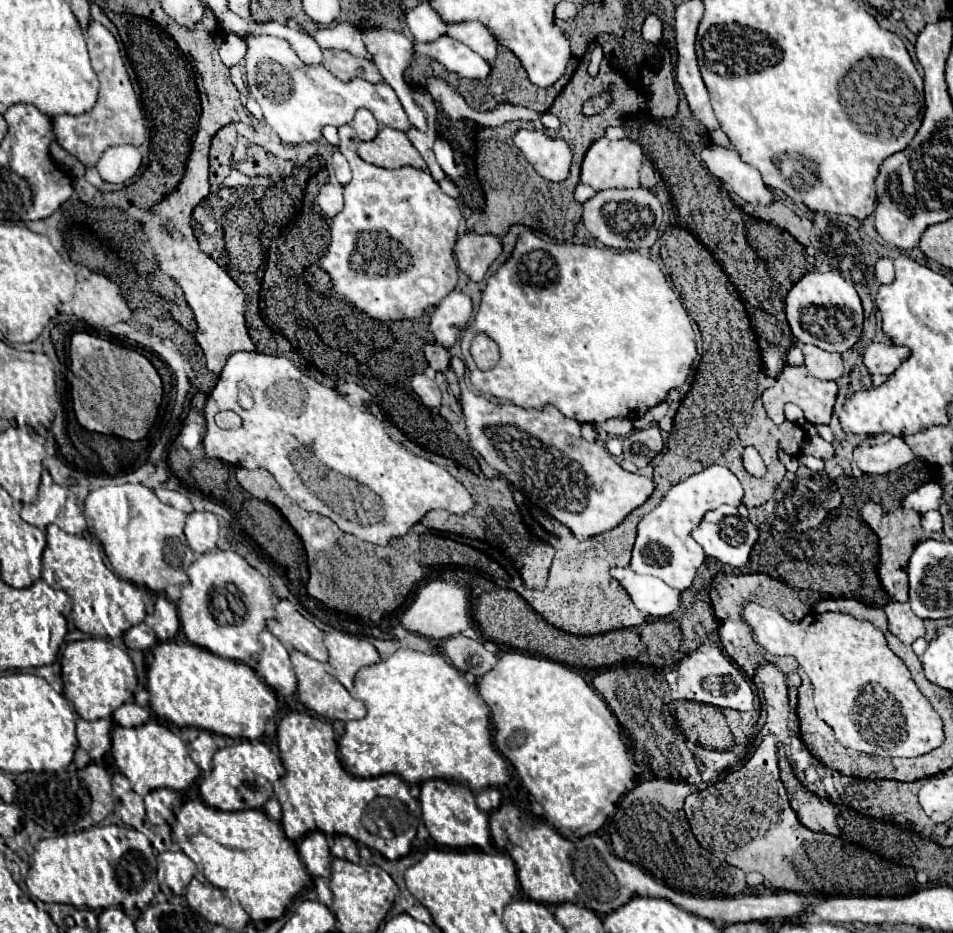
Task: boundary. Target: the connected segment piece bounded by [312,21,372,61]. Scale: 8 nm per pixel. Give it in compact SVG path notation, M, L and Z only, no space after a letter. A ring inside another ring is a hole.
M348 21L336 23L334 27L318 29L312 37L318 41L320 49L340 49L340 51L352 53L354 57L372 61L372 55L362 41L362 33L354 29L354 25L350 25Z

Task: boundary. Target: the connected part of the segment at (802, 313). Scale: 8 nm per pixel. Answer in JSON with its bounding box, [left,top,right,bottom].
[786,273,862,353]

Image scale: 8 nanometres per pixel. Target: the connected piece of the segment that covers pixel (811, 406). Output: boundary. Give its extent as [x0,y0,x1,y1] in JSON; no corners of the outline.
[762,365,838,425]

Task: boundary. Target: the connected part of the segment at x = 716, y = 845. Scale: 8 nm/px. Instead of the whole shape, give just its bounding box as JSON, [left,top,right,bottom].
[684,735,918,897]

